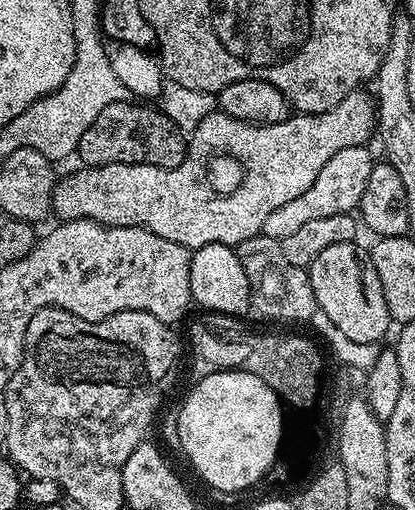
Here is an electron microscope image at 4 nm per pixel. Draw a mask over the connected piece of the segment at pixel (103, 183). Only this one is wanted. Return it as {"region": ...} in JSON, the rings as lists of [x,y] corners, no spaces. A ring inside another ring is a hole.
{"region":[[[367,90],[351,92],[345,98],[341,98],[341,102],[337,102],[337,106],[333,106],[333,110],[322,112],[320,116],[291,114],[279,124],[253,124],[249,120],[238,120],[232,116],[226,116],[224,112],[216,110],[210,112],[196,126],[194,132],[190,133],[187,157],[183,159],[181,166],[177,166],[176,168],[158,168],[157,166],[149,166],[148,164],[110,164],[109,166],[101,166],[100,168],[80,167],[80,172],[71,172],[64,180],[62,177],[56,183],[55,193],[53,194],[53,212],[56,217],[59,215],[58,219],[60,221],[92,220],[98,224],[108,224],[110,228],[144,228],[161,238],[169,238],[169,242],[177,242],[181,246],[192,250],[201,246],[209,246],[210,244],[238,246],[241,242],[245,242],[249,238],[262,233],[265,226],[265,218],[269,218],[269,214],[273,214],[273,210],[285,206],[285,202],[293,202],[293,198],[297,198],[297,194],[305,194],[305,190],[309,190],[309,186],[313,186],[317,174],[321,174],[325,162],[329,162],[329,158],[333,158],[333,154],[337,154],[337,150],[349,150],[349,146],[364,146],[368,143],[367,139],[370,136],[374,137],[376,132],[377,104],[373,99],[372,93]]]}

